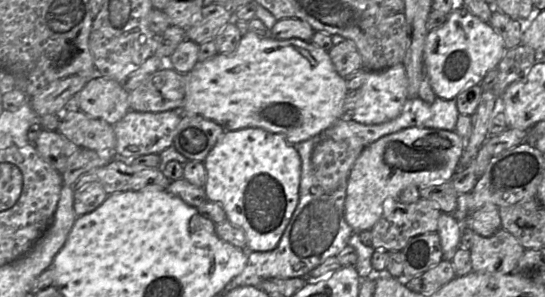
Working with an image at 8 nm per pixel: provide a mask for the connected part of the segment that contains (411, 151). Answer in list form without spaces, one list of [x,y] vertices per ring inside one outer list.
[[[410,127],[392,133],[371,143],[361,152],[354,163],[346,190],[344,217],[354,232],[371,230],[383,214],[383,203],[387,198],[397,199],[400,192],[408,186],[418,188],[450,181],[460,165],[464,150],[464,139],[455,131],[434,128]]]

